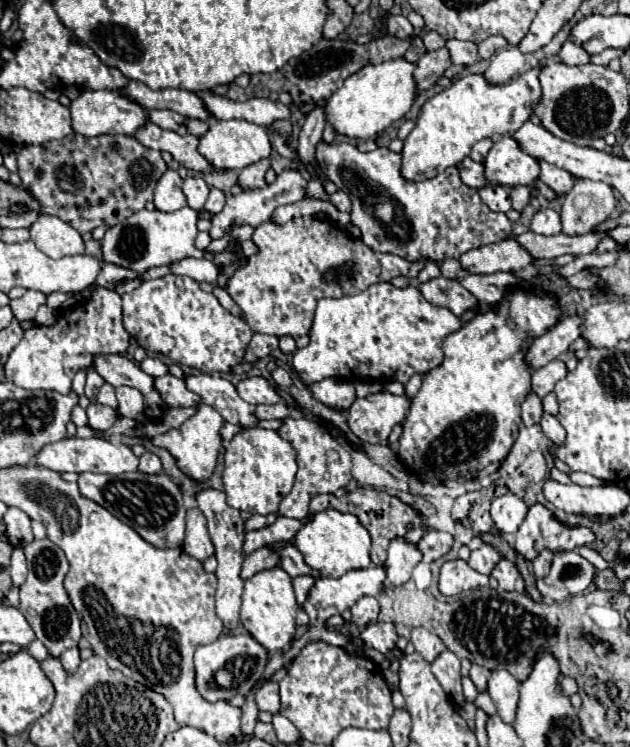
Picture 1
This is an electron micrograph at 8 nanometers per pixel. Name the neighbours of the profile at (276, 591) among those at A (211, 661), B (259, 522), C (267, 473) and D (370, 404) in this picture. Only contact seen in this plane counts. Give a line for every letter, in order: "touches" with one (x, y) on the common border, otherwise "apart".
A: touches (259, 643)
B: apart
C: apart
D: apart

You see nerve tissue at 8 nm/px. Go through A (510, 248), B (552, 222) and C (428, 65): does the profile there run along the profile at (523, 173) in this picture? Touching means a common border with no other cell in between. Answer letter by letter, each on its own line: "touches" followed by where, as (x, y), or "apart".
A: apart
B: apart
C: apart

